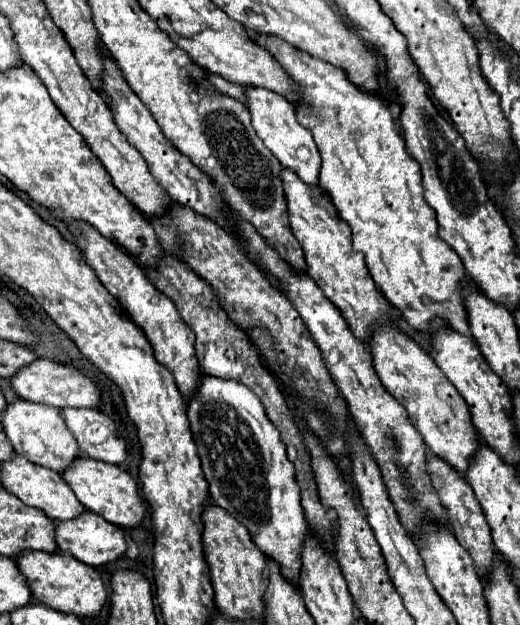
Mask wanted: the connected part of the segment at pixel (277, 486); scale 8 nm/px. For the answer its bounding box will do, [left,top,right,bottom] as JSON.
[187,376,309,584]

